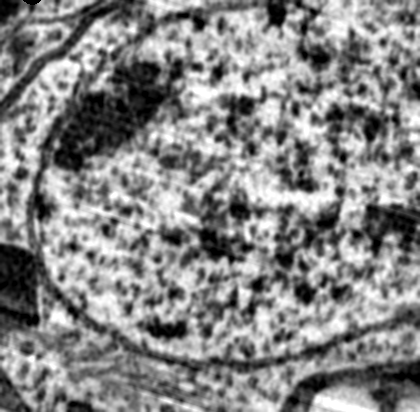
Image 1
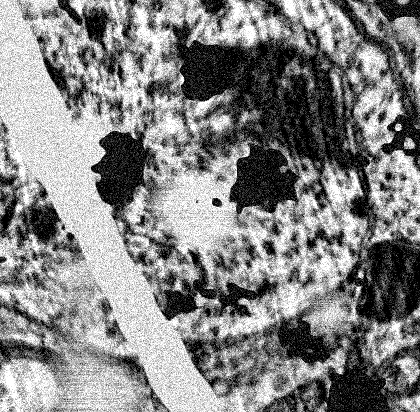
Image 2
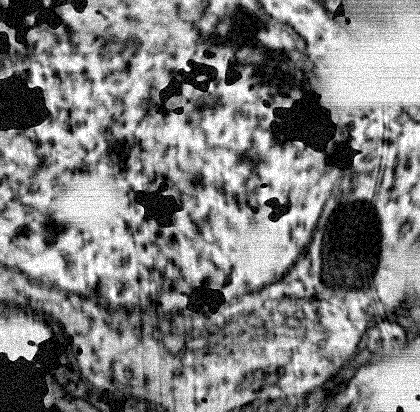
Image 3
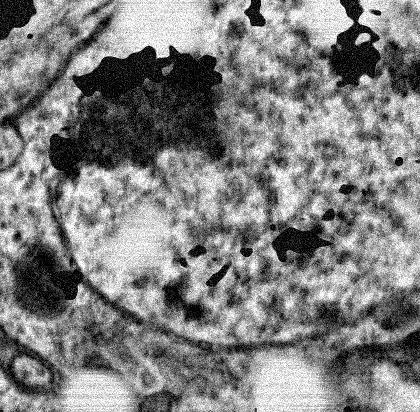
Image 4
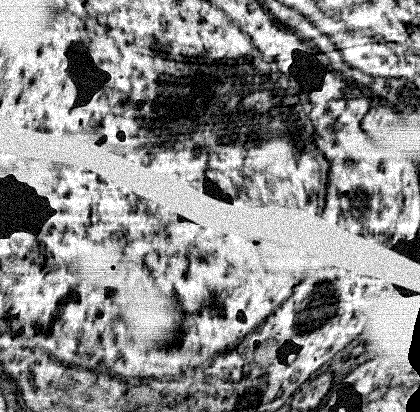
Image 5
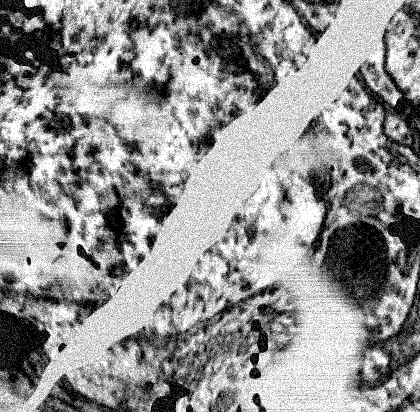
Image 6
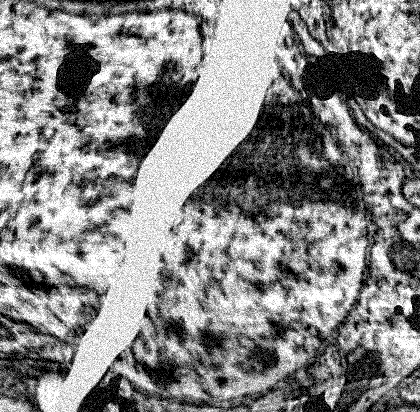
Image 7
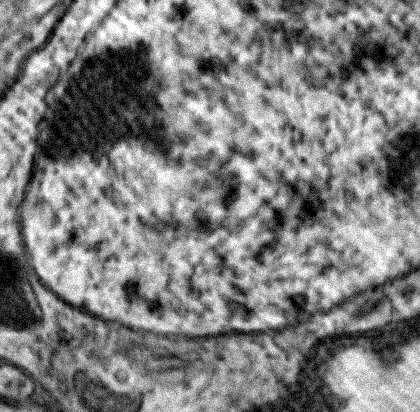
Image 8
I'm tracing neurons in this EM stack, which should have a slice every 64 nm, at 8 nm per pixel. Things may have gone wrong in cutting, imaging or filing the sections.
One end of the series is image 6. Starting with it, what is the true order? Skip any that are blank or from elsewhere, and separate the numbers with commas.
6, 3, 1, 2, 8, 4, 5, 7

